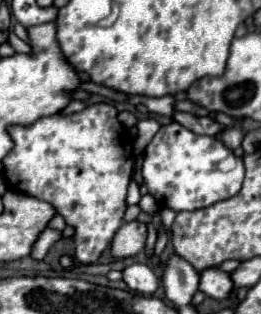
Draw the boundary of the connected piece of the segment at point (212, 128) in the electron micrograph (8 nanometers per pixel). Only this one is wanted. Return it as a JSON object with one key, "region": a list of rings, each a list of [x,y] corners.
{"region":[[[175,112],[173,116],[175,122],[179,122],[181,126],[189,128],[195,134],[207,134],[207,136],[217,136],[219,132],[225,130],[223,124],[219,124],[217,120],[209,118],[209,116],[195,116],[195,114],[187,114],[187,112]]]}

